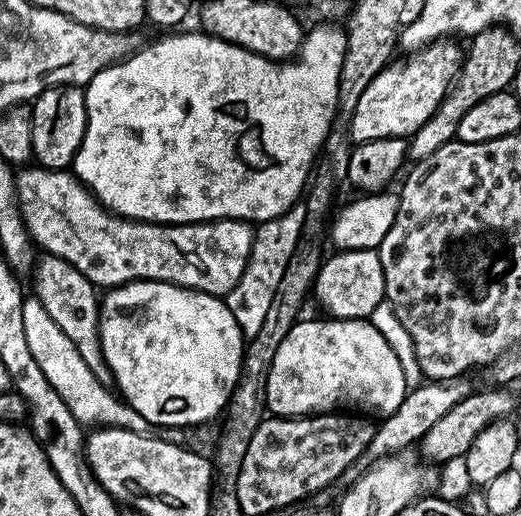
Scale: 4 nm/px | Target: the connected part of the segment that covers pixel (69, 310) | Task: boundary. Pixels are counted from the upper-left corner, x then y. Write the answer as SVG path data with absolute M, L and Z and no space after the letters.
M49 253L43 254L35 262L32 278L34 278L33 298L38 299L40 305L44 305L44 310L48 312L48 317L52 317L52 321L56 321L60 333L64 333L68 341L76 345L76 353L84 357L84 365L92 369L96 381L107 385L113 384L114 374L104 361L98 332L99 288L95 287L92 281L88 281L88 277L84 277L84 273L76 269L76 265Z

